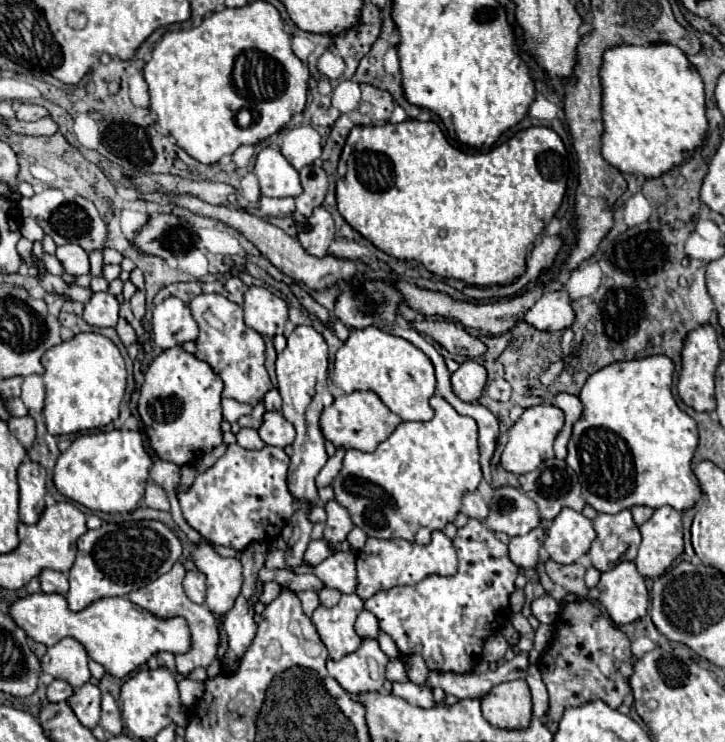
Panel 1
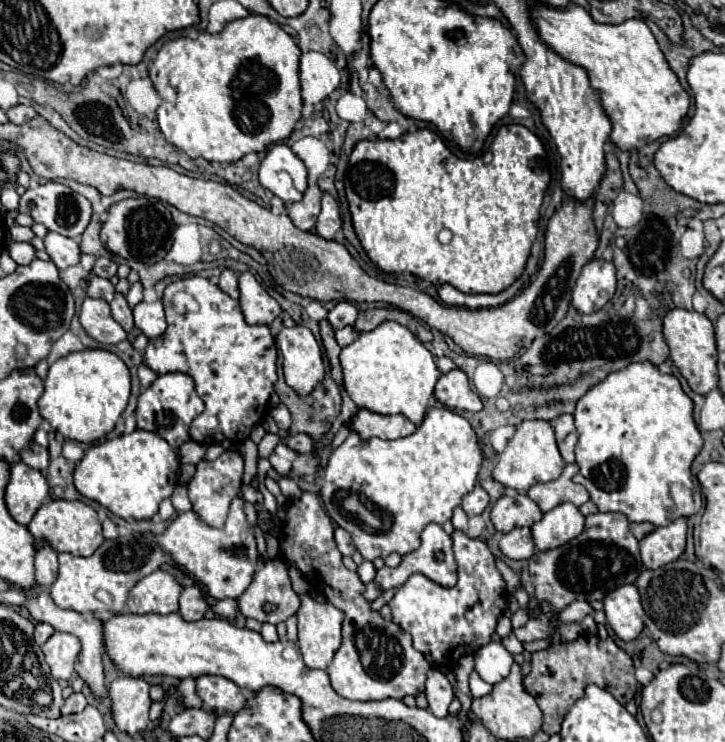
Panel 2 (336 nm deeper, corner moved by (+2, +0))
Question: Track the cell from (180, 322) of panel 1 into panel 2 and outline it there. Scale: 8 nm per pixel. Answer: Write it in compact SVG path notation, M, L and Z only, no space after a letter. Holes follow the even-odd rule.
M139 302L133 308L133 316L135 316L135 326L147 336L147 338L157 338L165 332L167 322L165 322L165 314L163 314L163 304L157 302Z

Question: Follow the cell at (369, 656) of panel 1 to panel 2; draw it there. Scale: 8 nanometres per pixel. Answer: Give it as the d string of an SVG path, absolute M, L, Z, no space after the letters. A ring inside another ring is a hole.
M303 492L301 498L289 502L287 524L281 526L281 534L279 534L279 556L293 562L305 574L305 578L313 584L313 588L325 594L329 604L333 604L345 612L343 644L335 652L335 658L333 658L331 666L327 668L331 686L335 688L335 692L339 696L349 698L349 700L383 700L383 698L403 698L405 694L415 696L415 692L423 688L425 674L431 668L431 664L423 658L421 652L417 652L413 648L411 638L409 638L409 634L405 634L405 630L401 630L393 622L385 622L379 616L379 612L373 612L369 608L369 602L361 596L361 592L365 590L365 584L359 580L357 572L351 572L343 566L341 552L337 550L335 540L333 540L333 522L329 518L329 514L325 512L325 508L321 506L319 496Z

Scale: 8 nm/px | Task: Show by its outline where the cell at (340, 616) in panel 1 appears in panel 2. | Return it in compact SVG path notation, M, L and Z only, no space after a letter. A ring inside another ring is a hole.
M289 564L287 566L287 572L289 572L289 580L291 580L291 586L293 590L297 592L299 600L301 600L301 606L297 610L297 618L299 618L299 640L297 640L297 646L301 648L301 654L303 654L303 660L309 668L327 668L333 660L333 654L339 650L341 646L341 624L343 624L343 618L345 614L335 608L333 604L321 604L321 602L315 602L309 594L309 582L305 578L301 578L301 572L297 570L297 566Z

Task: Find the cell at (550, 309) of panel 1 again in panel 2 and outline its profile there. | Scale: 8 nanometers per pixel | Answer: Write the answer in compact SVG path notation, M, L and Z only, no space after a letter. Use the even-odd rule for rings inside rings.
M591 260L573 286L571 304L579 314L593 314L609 302L615 286L615 266L605 260Z

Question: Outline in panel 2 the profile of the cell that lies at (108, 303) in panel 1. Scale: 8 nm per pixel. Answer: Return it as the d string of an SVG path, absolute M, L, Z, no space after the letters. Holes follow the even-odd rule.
M85 298L79 312L79 322L85 332L101 344L117 344L127 338L127 332L113 320L111 308L105 300Z

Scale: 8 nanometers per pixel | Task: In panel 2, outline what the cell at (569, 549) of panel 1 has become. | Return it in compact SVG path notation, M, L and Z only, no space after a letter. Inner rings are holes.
M563 502L553 510L545 512L539 522L531 526L535 546L545 552L571 542L585 528L585 516L575 504Z

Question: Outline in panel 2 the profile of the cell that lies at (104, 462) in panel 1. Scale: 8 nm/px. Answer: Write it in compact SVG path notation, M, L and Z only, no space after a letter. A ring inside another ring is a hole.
M137 428L131 434L91 446L73 470L73 484L81 496L99 502L115 516L147 520L157 512L159 502L171 496L177 484L177 468L177 452L157 434Z

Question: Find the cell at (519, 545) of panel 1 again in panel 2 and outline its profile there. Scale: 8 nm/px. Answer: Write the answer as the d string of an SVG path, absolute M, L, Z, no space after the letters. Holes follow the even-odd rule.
M515 528L503 534L499 542L501 552L513 560L529 560L535 554L535 542L529 528Z

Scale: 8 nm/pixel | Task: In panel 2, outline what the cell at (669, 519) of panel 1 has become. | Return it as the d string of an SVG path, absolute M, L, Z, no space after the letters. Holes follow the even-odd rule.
M677 518L663 528L655 528L641 540L643 566L655 570L677 560L685 550L685 536L687 536L685 518Z

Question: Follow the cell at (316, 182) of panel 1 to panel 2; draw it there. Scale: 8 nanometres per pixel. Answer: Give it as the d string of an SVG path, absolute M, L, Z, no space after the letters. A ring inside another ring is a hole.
M311 184L305 194L303 194L303 200L295 202L291 208L289 208L289 216L293 220L293 224L299 228L299 230L313 230L315 226L315 220L317 220L317 214L321 210L321 196L323 192L319 190L317 184Z

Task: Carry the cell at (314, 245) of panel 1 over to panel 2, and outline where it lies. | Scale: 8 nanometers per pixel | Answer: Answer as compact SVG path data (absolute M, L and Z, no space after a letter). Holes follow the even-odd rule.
M323 194L321 200L321 212L317 216L317 224L315 230L321 238L325 240L333 240L335 234L341 230L341 218L339 218L339 208L337 202L331 194Z

